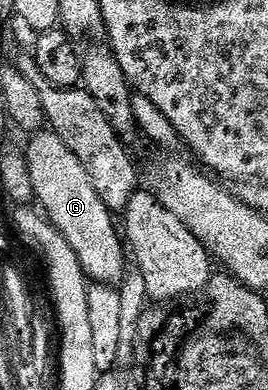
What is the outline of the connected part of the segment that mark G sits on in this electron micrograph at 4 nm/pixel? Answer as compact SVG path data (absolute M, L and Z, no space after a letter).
M41 132L31 135L32 142L26 149L32 192L39 209L43 211L49 222L66 236L66 244L74 248L74 256L78 256L78 264L82 264L84 273L96 284L116 284L121 281L126 271L126 242L118 229L113 211L102 204L98 192L94 192L94 184L90 184L90 175L78 156L62 144L57 134Z

